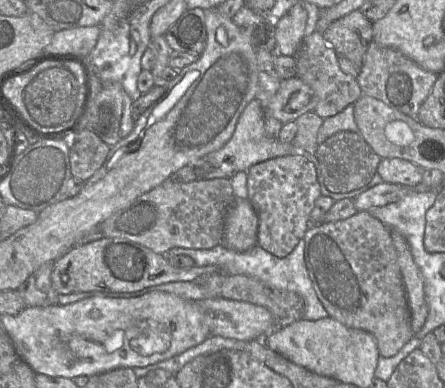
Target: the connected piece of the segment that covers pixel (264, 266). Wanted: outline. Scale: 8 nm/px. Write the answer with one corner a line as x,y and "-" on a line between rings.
301,239
294,250
283,258
276,257
256,245
246,252
236,252
228,249
223,243
210,249
189,249
174,247
168,251
169,255
185,255
193,259
196,266
217,266
223,273
228,275
244,274
258,278
279,290
292,291
303,297
305,311
303,319
319,320
328,317
328,312
319,300
312,281
309,277
304,257
304,240

